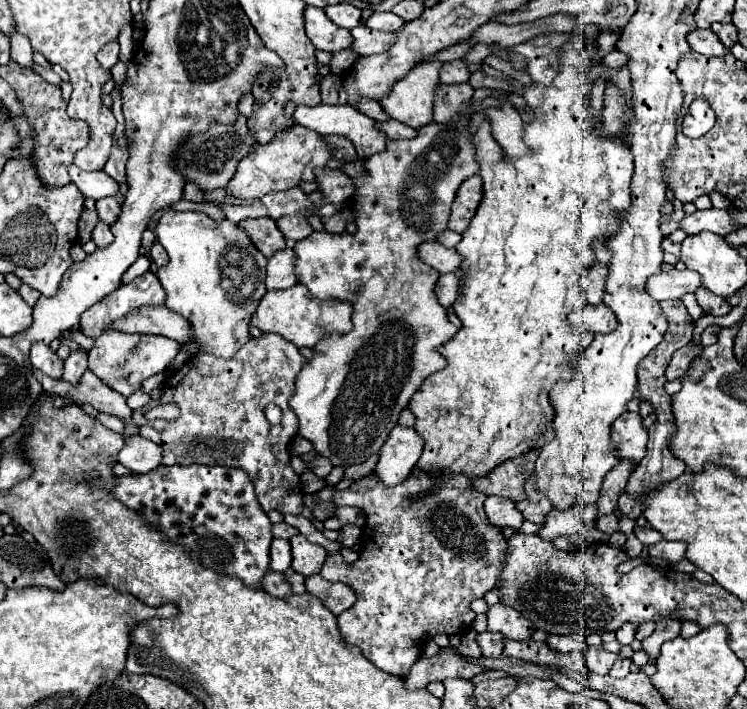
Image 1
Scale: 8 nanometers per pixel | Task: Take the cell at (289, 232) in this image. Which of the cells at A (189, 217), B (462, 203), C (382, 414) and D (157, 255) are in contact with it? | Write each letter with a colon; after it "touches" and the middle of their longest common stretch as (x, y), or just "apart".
A: apart
B: apart
C: touches (306, 237)
D: apart

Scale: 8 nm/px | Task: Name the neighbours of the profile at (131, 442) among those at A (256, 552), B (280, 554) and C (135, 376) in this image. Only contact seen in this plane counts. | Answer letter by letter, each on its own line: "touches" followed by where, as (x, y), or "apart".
A: touches (149, 470)
B: apart
C: apart

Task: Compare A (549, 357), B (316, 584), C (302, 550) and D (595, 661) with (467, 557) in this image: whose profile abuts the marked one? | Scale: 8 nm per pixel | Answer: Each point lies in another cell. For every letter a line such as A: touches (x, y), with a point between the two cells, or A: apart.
A: touches (443, 474)
B: touches (346, 586)
C: touches (323, 564)
D: apart

